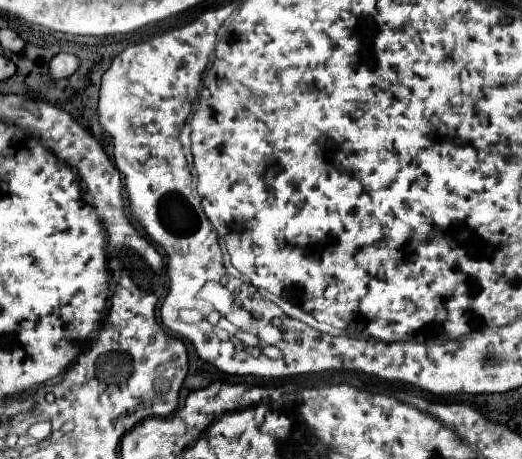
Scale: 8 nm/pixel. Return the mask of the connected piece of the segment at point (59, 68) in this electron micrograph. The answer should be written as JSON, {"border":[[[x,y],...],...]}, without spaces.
{"border":[[[59,53],[49,61],[49,75],[53,79],[65,79],[71,77],[79,67],[79,59],[71,53]]]}

